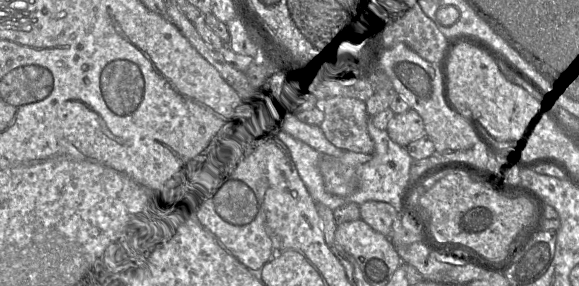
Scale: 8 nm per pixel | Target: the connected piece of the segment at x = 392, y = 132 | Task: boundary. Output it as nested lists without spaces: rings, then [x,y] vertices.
[[[412,108],[404,113],[395,114],[388,124],[387,132],[395,143],[403,147],[425,135],[423,120]]]

